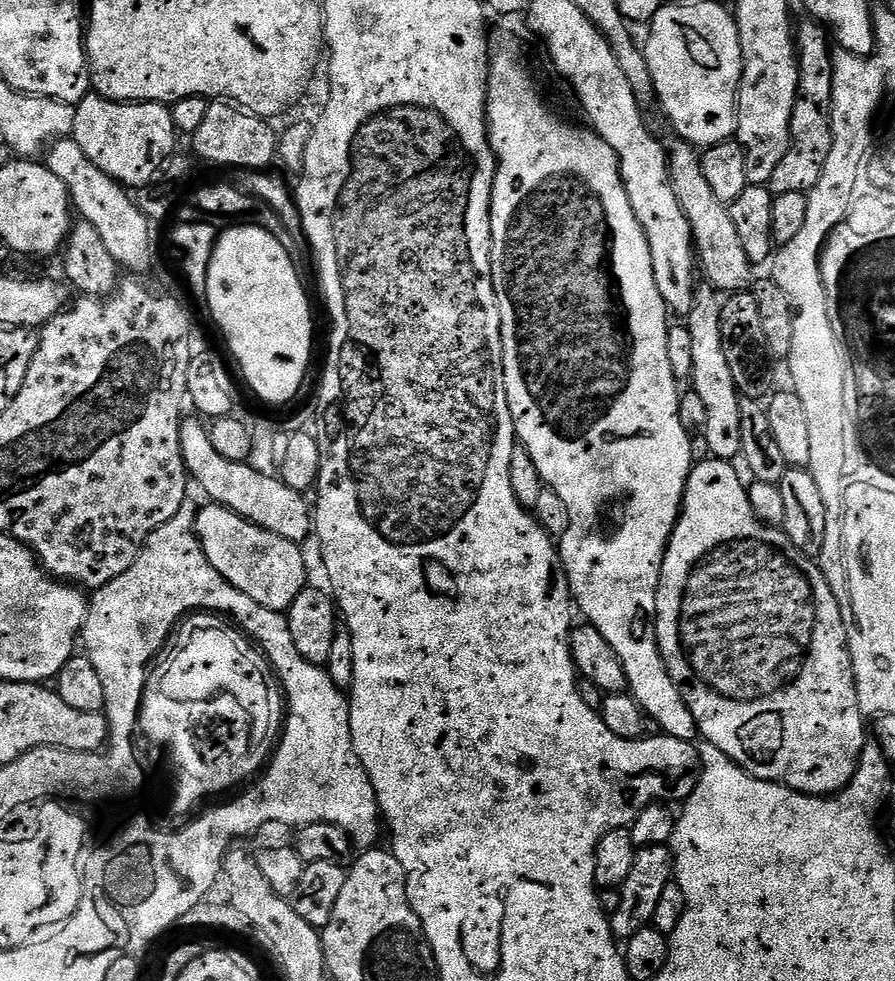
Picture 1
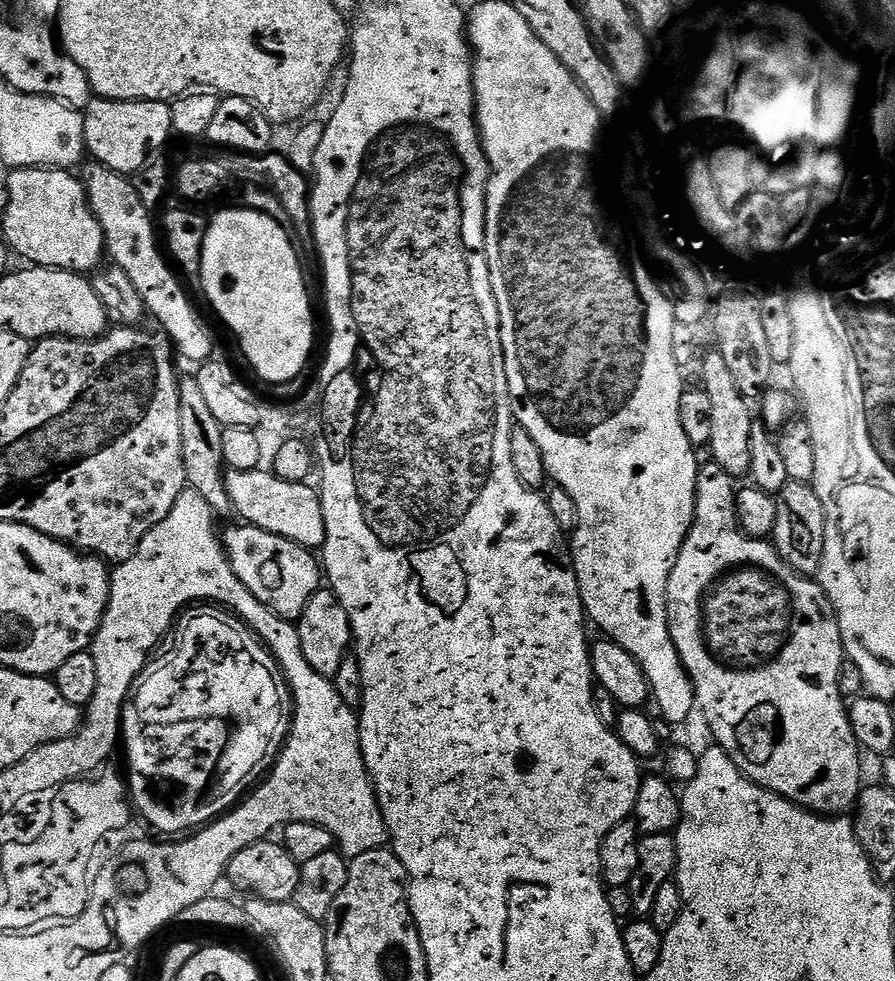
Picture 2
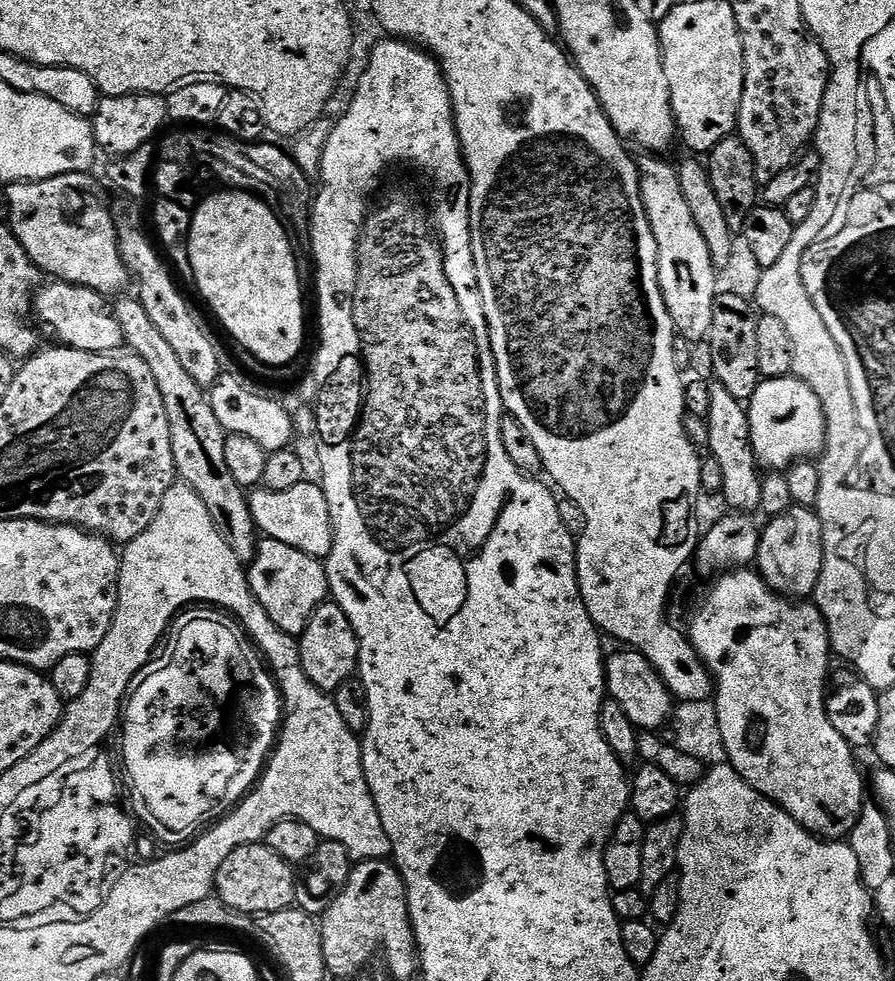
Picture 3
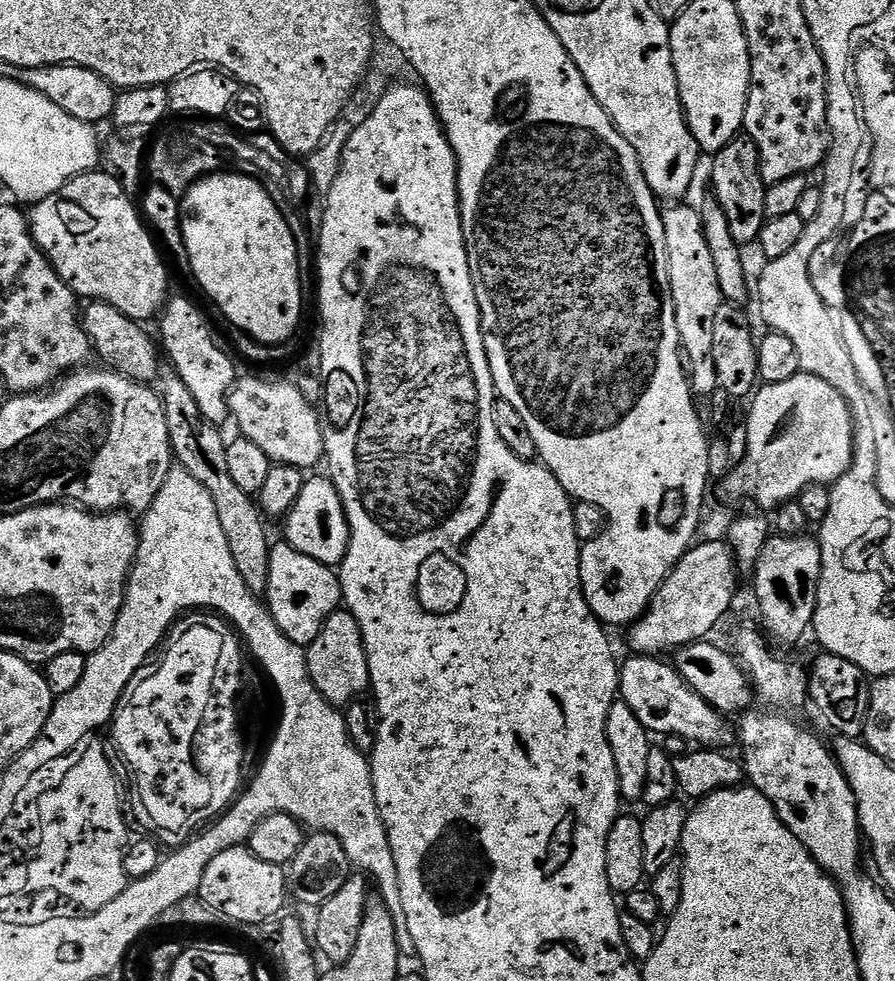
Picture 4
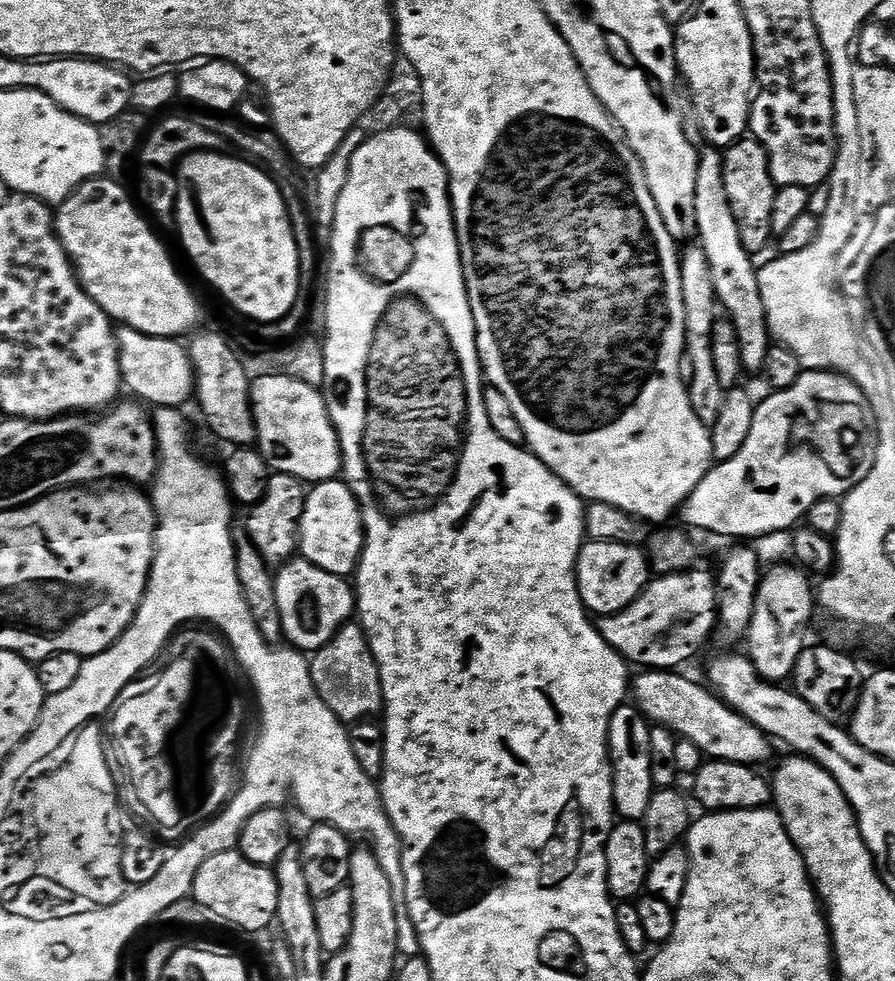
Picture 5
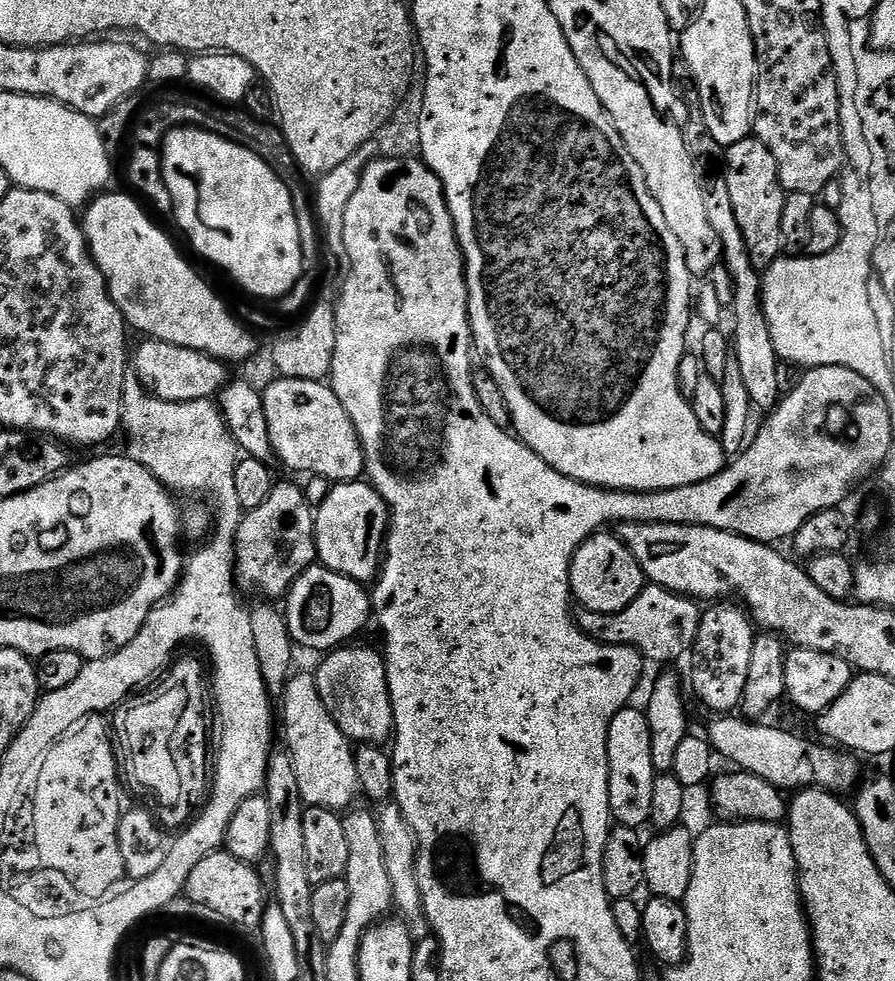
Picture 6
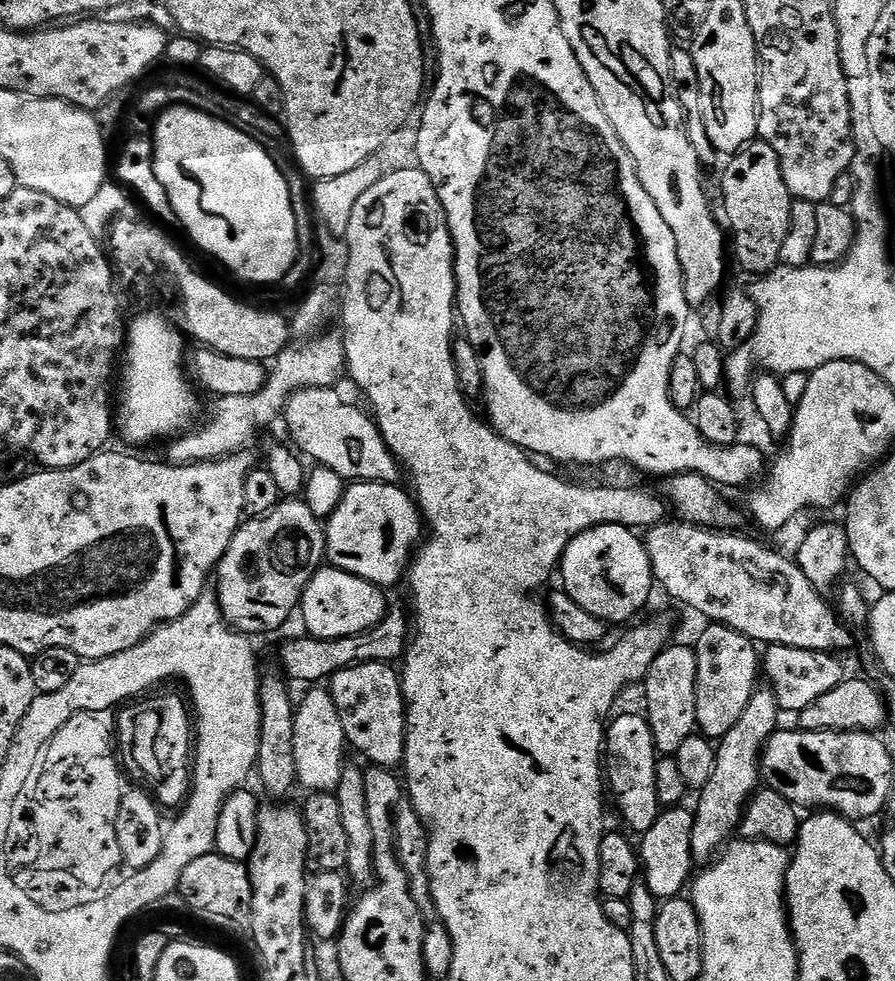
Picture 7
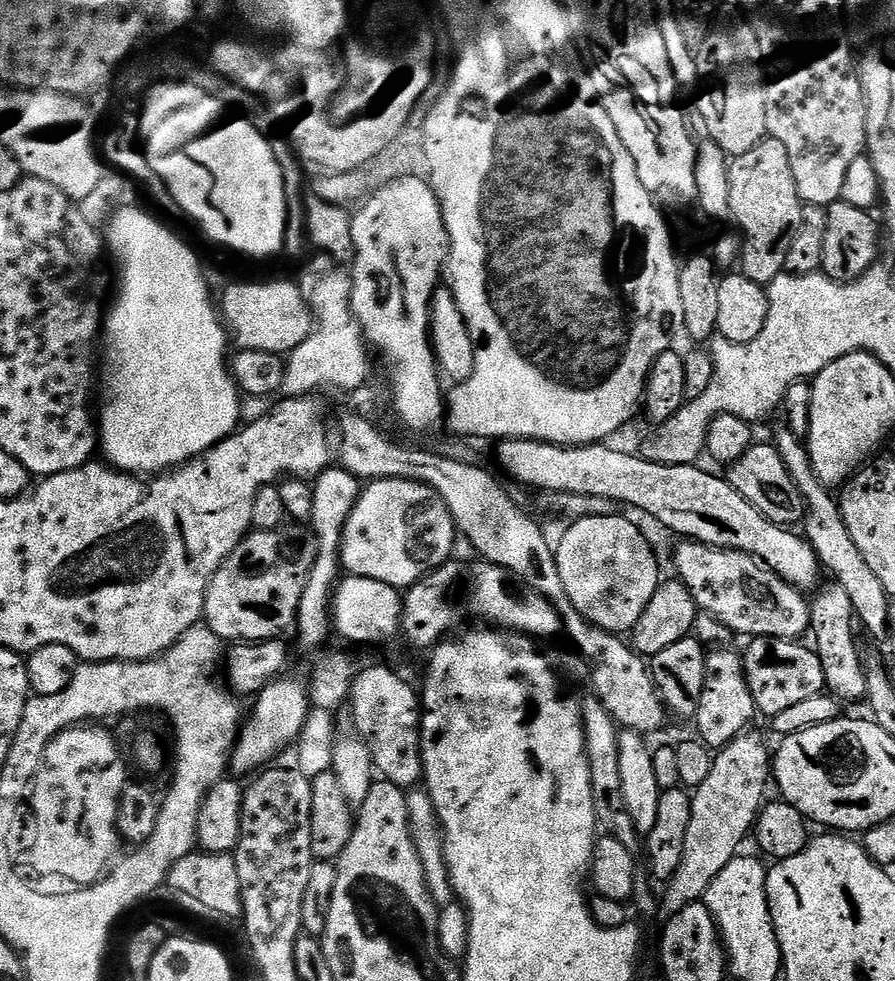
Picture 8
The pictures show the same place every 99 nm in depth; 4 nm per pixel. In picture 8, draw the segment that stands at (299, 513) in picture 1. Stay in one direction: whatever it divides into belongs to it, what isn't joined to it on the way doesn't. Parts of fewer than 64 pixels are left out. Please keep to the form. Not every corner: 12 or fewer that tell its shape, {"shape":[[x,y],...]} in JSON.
{"shape":[[373,479],[340,543],[343,571],[407,590],[458,531],[436,492]]}

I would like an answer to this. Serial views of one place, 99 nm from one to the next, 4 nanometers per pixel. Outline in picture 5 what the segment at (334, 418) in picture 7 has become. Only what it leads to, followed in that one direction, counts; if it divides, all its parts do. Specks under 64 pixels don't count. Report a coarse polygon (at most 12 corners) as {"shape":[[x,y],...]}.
{"shape":[[253,380],[254,440],[273,473],[337,479],[344,451],[321,389]]}

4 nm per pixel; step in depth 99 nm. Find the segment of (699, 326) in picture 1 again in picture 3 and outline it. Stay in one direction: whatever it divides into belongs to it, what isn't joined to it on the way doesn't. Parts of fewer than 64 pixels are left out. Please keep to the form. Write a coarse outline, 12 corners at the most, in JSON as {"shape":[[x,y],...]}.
{"shape":[[708,392],[708,448],[729,509],[755,513],[762,469],[747,407]]}

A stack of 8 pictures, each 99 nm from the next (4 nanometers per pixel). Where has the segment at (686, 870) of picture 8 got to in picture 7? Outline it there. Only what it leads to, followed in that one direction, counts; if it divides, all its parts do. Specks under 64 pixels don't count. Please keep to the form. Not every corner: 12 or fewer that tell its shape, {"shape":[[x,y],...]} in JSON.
{"shape":[[757,685],[718,742],[694,808],[691,854],[711,861],[759,787],[777,696]]}

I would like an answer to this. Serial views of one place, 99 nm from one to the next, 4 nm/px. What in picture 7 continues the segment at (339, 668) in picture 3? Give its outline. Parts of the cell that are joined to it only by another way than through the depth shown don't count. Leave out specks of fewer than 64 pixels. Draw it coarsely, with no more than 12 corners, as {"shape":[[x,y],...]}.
{"shape":[[392,664],[330,678],[345,741],[396,770],[408,733]]}

